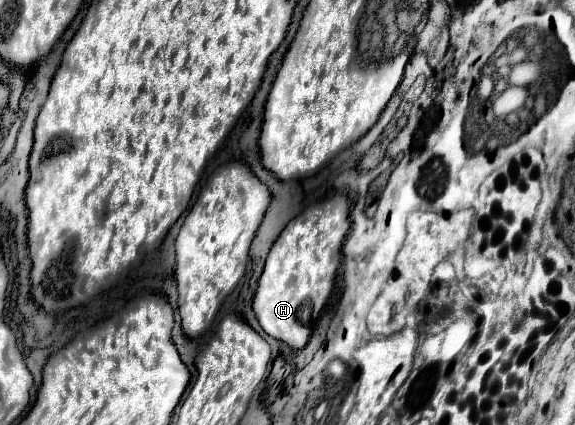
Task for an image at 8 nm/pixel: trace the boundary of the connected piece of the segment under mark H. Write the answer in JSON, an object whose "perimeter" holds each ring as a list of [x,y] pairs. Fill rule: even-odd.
{"perimeter":[[[334,194],[300,212],[274,242],[252,304],[256,318],[268,336],[282,340],[296,350],[306,346],[312,326],[316,326],[334,286],[334,276],[342,258],[342,244],[350,230],[348,214],[348,198],[344,194]]]}

